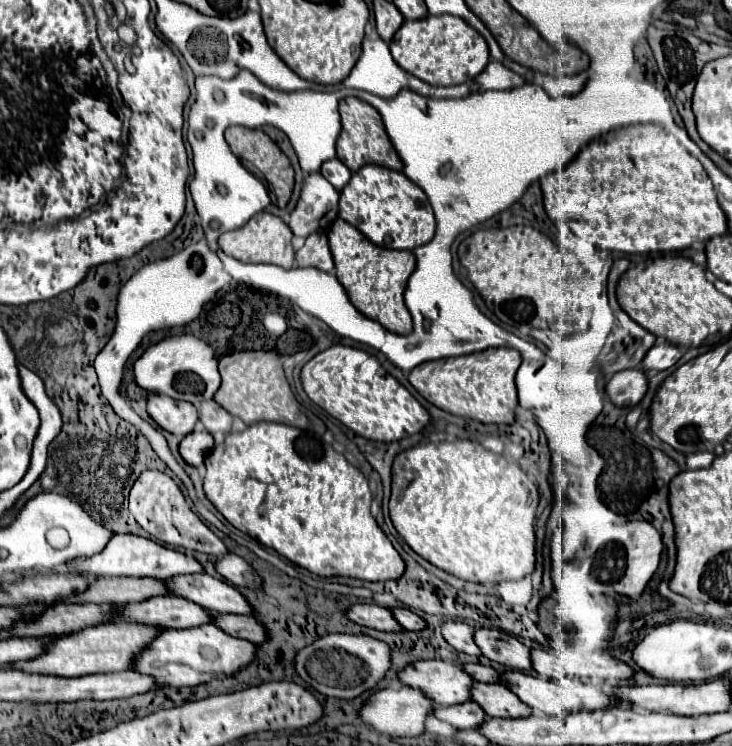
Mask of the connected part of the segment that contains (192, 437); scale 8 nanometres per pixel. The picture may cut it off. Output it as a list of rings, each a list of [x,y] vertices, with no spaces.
[[[197,429],[197,431],[191,431],[181,443],[179,443],[179,453],[181,457],[193,465],[193,467],[199,467],[203,465],[205,457],[211,453],[213,449],[213,437],[205,431],[205,429]]]

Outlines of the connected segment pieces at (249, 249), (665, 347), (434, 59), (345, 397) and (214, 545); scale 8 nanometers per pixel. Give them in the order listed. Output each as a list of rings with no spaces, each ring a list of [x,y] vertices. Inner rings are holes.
[[[263,211],[263,213],[257,213],[255,217],[251,217],[249,223],[243,225],[241,229],[223,233],[219,237],[219,247],[227,255],[241,259],[245,263],[275,263],[283,269],[291,269],[291,267],[295,267],[295,251],[293,251],[291,239],[293,239],[291,227],[277,215]]]
[[[659,339],[653,349],[645,355],[645,361],[643,361],[643,369],[649,371],[665,371],[665,369],[671,369],[673,365],[677,365],[677,361],[681,359],[681,351],[679,347],[675,347],[673,343],[665,341],[665,339]]]
[[[427,15],[417,21],[405,21],[391,43],[393,59],[411,75],[429,85],[461,85],[473,81],[489,63],[489,47],[485,39],[461,17]]]
[[[333,345],[317,353],[317,357],[303,367],[301,383],[313,403],[357,435],[371,441],[399,441],[419,433],[429,423],[429,413],[421,403],[395,377],[391,377],[375,357],[361,349]]]
[[[161,471],[141,473],[141,477],[135,481],[129,493],[129,509],[133,517],[137,519],[137,523],[165,545],[185,547],[191,551],[201,551],[201,553],[217,555],[217,557],[223,557],[229,553],[225,543],[191,511],[177,483],[171,477],[163,475]]]

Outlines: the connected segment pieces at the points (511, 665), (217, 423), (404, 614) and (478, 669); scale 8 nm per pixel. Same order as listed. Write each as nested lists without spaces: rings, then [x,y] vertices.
[[[475,629],[475,641],[481,647],[481,653],[513,671],[529,671],[533,669],[531,663],[531,649],[525,647],[517,637],[501,631],[501,629]]]
[[[213,399],[209,401],[201,401],[199,405],[199,421],[201,421],[201,413],[203,413],[203,425],[209,433],[229,433],[231,431],[231,415]]]
[[[397,607],[393,609],[393,615],[397,617],[397,621],[405,627],[405,629],[411,629],[411,631],[421,631],[427,627],[427,621],[423,617],[419,617],[417,613],[413,613],[411,609],[407,607]]]
[[[469,663],[469,665],[463,665],[463,669],[479,683],[503,683],[503,673],[493,669],[493,667],[487,667],[487,665],[481,665],[481,663]]]

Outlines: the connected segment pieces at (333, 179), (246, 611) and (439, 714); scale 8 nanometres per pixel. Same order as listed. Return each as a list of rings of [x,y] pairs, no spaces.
[[[329,159],[321,165],[321,173],[327,177],[327,181],[337,187],[339,191],[349,183],[351,179],[351,171],[339,161],[339,159]]]
[[[207,573],[197,575],[181,575],[169,581],[171,593],[185,597],[189,601],[197,601],[211,609],[213,613],[237,613],[237,615],[251,615],[253,605],[239,593],[233,585],[223,579],[211,577]]]
[[[475,701],[451,705],[451,707],[439,707],[433,711],[433,715],[457,729],[479,729],[479,725],[483,725],[487,717],[481,705],[477,705]]]

